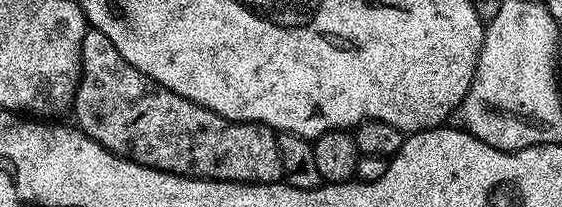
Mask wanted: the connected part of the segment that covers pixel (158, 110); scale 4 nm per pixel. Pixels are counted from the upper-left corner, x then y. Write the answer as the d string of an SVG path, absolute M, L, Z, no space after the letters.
M87 29L85 40L81 40L81 76L73 103L74 114L74 125L97 140L97 144L117 156L128 157L154 170L183 174L187 178L257 184L277 182L283 176L279 139L270 126L262 126L260 122L231 122L185 96L177 96L177 92L133 68L133 64L129 64L129 60L125 60L125 56L113 48L113 40L109 40L109 36L100 30Z

